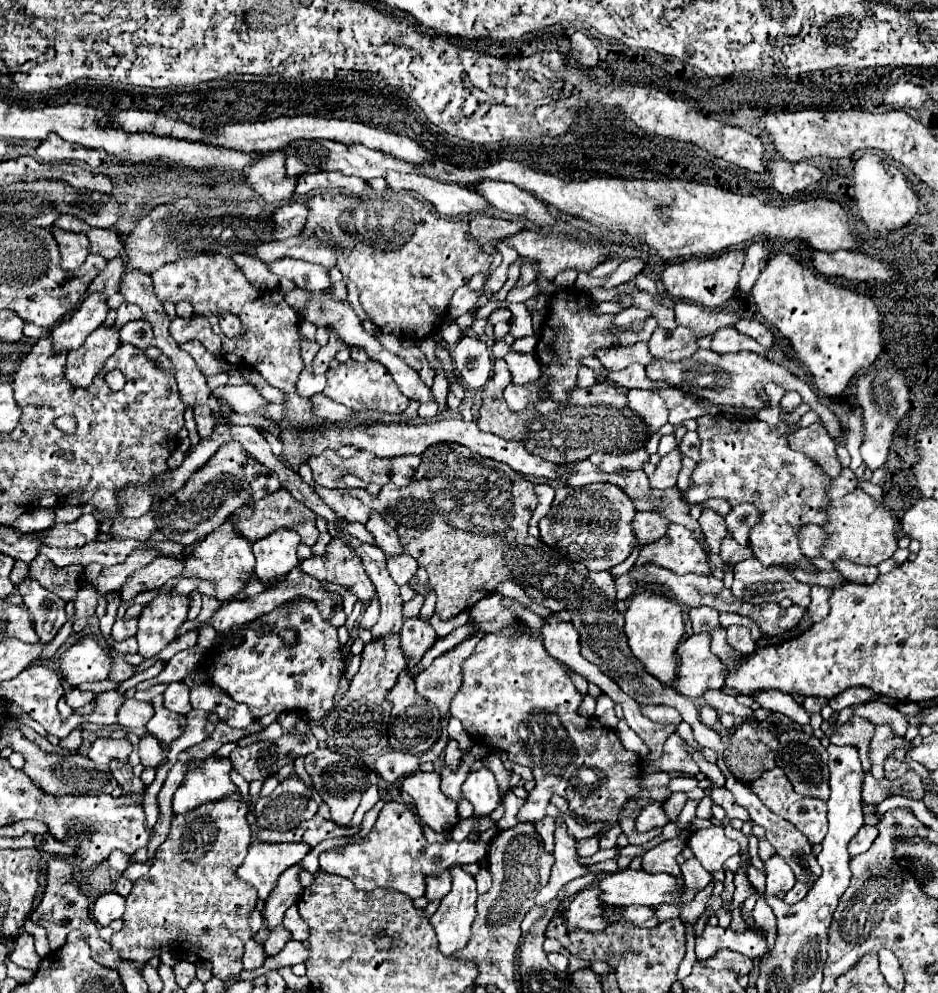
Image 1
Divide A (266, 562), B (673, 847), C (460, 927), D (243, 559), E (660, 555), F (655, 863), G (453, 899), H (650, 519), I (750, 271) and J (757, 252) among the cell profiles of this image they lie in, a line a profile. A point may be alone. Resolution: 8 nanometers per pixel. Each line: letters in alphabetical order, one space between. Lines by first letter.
A
B F
C G
D
E
H
I J

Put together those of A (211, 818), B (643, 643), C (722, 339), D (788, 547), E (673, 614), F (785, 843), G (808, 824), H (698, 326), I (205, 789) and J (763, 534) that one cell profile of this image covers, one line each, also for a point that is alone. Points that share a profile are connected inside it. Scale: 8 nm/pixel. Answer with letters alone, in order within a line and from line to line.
A
B E
C
D J
F
G
H
I

